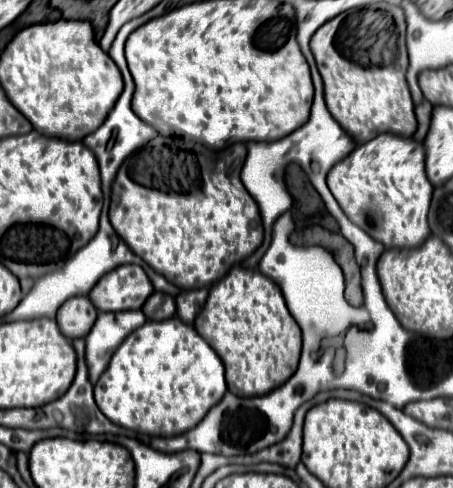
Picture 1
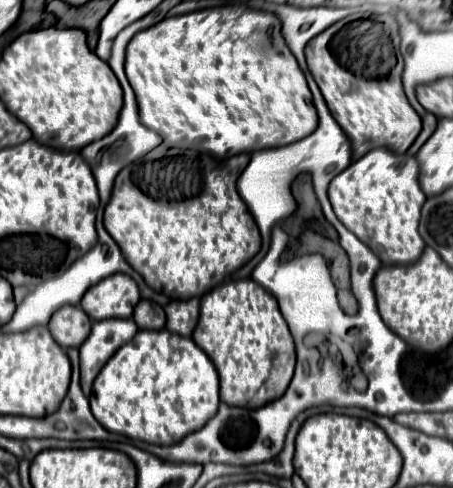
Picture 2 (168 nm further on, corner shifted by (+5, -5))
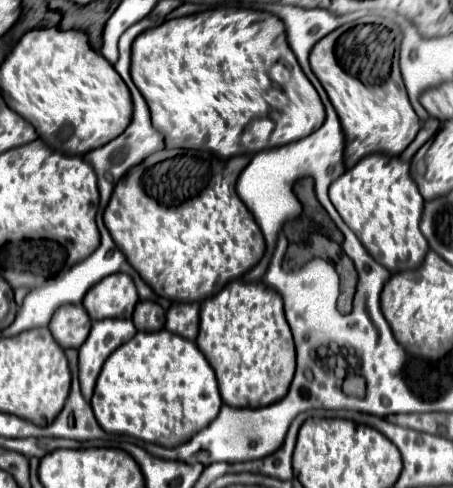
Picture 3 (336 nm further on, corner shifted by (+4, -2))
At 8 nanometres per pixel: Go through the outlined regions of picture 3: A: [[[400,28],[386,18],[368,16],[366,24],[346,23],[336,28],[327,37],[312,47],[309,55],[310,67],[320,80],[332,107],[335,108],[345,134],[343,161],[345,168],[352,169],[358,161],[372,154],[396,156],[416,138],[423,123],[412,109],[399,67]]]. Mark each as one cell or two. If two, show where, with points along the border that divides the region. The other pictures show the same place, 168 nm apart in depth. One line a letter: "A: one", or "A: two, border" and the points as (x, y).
A: one

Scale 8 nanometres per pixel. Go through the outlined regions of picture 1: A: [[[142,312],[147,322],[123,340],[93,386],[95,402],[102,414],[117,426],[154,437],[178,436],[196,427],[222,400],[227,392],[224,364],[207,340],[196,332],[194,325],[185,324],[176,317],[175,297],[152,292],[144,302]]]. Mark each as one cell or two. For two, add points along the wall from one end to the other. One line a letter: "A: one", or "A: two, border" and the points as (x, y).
A: two, border (175, 315), (161, 320), (147, 320)

